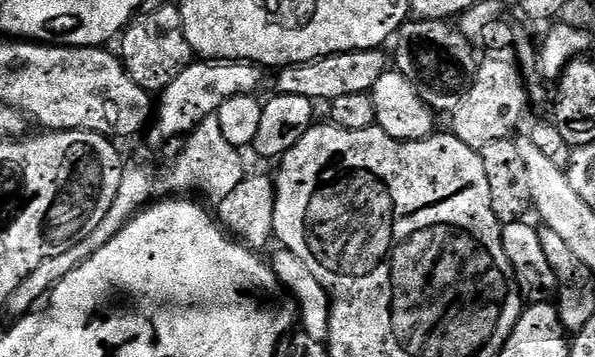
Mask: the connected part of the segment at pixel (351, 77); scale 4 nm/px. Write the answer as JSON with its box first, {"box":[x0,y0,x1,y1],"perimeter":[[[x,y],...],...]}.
{"box":[274,48,388,102],"perimeter":[[[369,48],[352,50],[331,56],[321,56],[318,60],[309,60],[306,64],[290,64],[287,68],[277,69],[274,84],[284,96],[299,96],[315,102],[329,102],[344,94],[373,93],[378,79],[388,70],[388,56],[385,51]]]}

